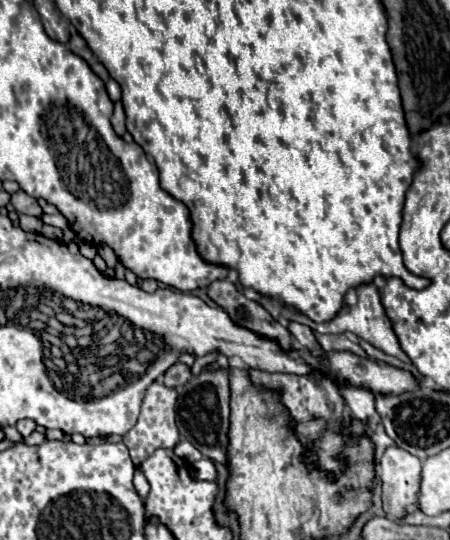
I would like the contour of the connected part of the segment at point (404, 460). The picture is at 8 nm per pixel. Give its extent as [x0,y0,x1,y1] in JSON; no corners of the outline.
[378,446,420,520]

